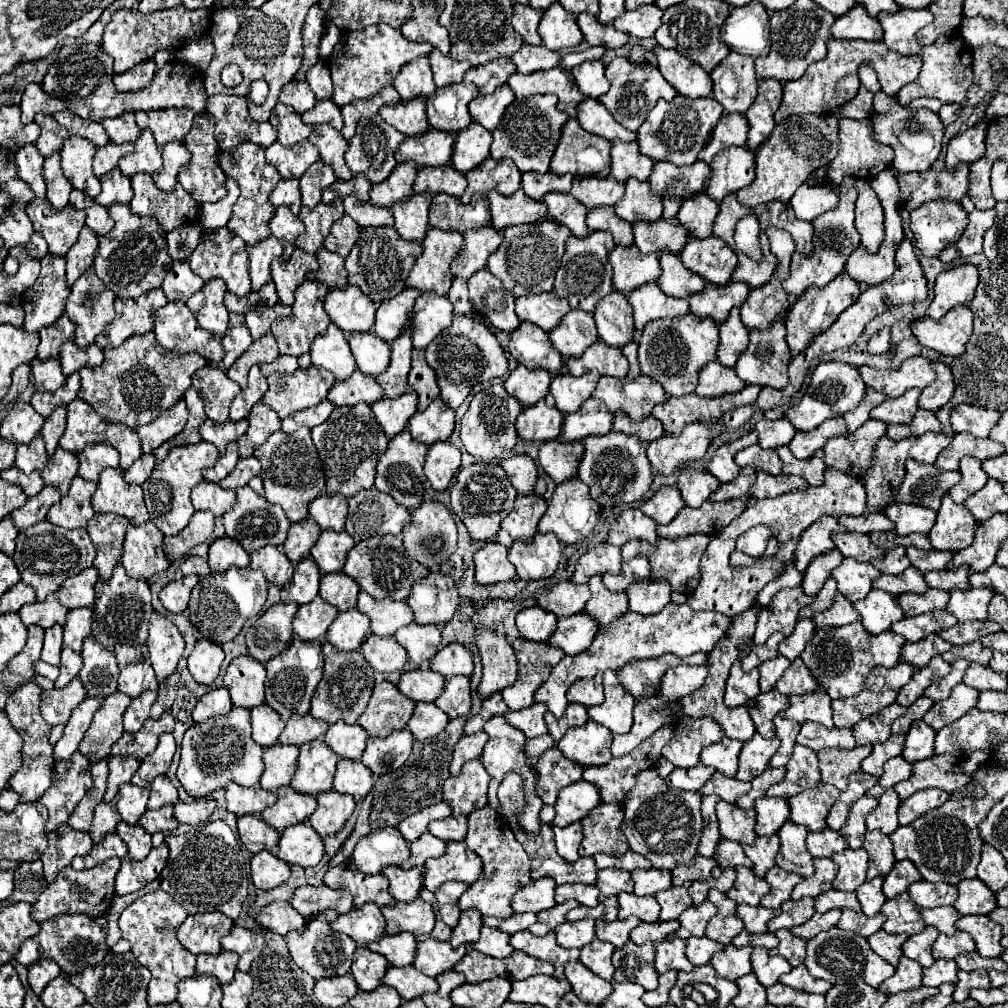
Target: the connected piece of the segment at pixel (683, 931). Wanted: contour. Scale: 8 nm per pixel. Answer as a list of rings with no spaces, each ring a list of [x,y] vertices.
[[[709,900],[701,902],[699,906],[691,906],[687,908],[681,916],[679,916],[679,922],[681,922],[681,928],[671,936],[671,938],[691,938],[691,936],[697,936],[697,938],[703,938],[705,936],[705,926],[709,922],[709,918],[713,916],[713,908]]]

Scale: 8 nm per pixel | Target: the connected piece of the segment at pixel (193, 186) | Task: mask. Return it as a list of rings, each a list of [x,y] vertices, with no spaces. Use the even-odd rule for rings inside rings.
[[[203,112],[199,116],[195,116],[193,126],[189,130],[189,134],[185,136],[185,146],[191,152],[191,160],[181,168],[177,180],[179,184],[193,196],[195,202],[205,204],[205,202],[213,202],[215,198],[223,198],[227,194],[225,190],[225,174],[219,170],[217,162],[217,140],[213,136],[215,132],[215,120],[209,112]]]

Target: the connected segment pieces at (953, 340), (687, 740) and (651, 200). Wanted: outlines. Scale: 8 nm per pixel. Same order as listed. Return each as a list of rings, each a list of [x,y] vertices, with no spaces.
[[[955,306],[937,322],[929,316],[923,316],[911,324],[915,338],[923,346],[933,348],[943,356],[959,356],[961,352],[965,352],[971,328],[973,314],[969,306]]]
[[[679,716],[675,722],[673,738],[663,748],[663,756],[679,768],[699,764],[699,754],[705,746],[723,738],[721,728],[711,718],[685,718]]]
[[[629,178],[629,182],[625,182],[625,196],[615,204],[615,212],[627,222],[635,222],[637,218],[655,220],[663,214],[663,202],[659,194],[653,194],[649,182]]]

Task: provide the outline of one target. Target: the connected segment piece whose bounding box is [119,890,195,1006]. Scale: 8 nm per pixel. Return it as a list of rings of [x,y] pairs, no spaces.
[[[151,892],[127,906],[119,918],[123,938],[131,942],[131,952],[139,964],[147,966],[151,980],[147,986],[147,1002],[153,1004],[171,1004],[177,998],[177,982],[183,978],[195,976],[195,954],[191,954],[179,940],[177,928],[185,922],[187,910],[177,904],[169,894]]]

